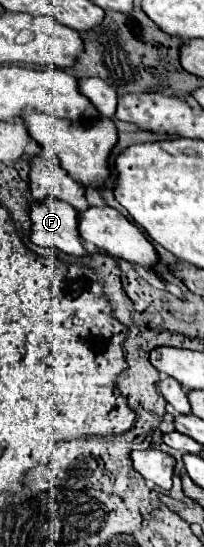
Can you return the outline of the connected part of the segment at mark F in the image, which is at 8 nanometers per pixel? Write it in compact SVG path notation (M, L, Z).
M57 198L43 202L29 202L31 210L31 242L37 246L55 246L71 256L85 256L77 232L77 210Z

